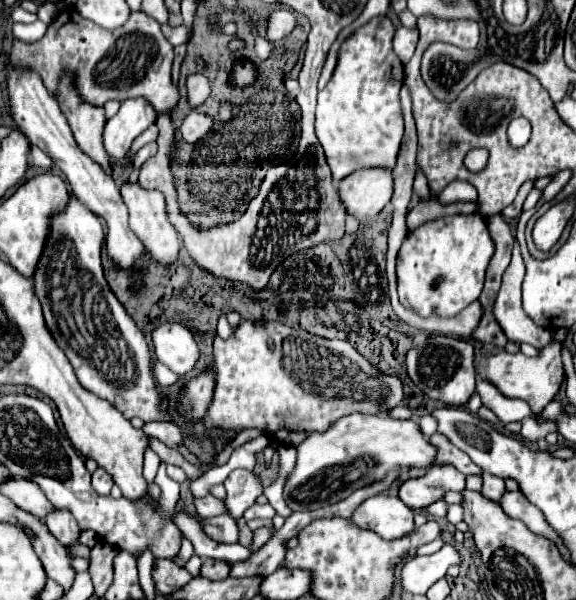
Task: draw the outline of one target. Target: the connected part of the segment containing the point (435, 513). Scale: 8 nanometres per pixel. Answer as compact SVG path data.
M441 464L441 466L431 466L421 478L403 482L399 488L399 498L409 508L425 508L429 516L445 518L449 504L443 500L443 496L449 490L463 492L465 474L461 474L453 464Z

